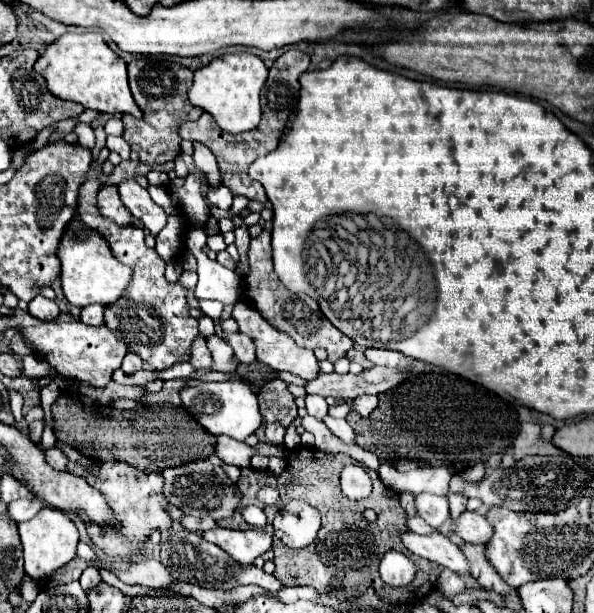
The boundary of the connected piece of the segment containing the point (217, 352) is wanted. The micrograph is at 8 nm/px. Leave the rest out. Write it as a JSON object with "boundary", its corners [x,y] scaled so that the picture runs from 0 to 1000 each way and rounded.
{"boundary":[[[362,545],[348,551],[348,564],[352,564],[352,571],[359,574],[359,587],[362,587],[365,594],[379,594],[379,591],[392,581],[389,564],[386,564],[375,551],[369,551],[369,548],[362,548]]]}

